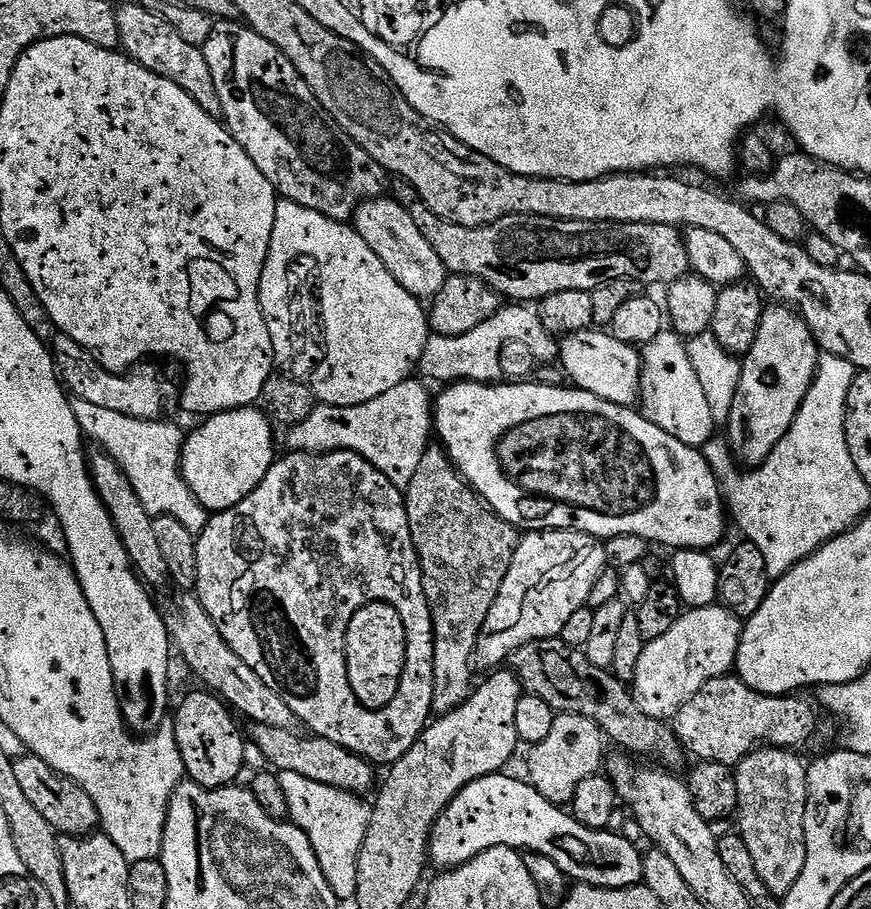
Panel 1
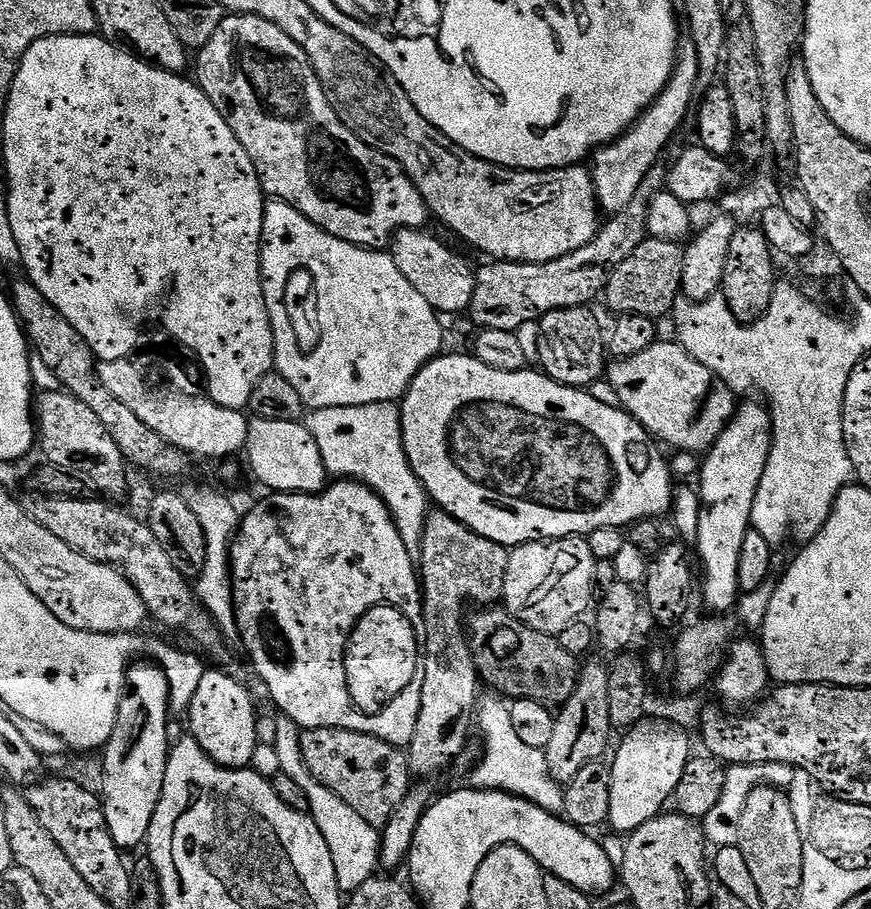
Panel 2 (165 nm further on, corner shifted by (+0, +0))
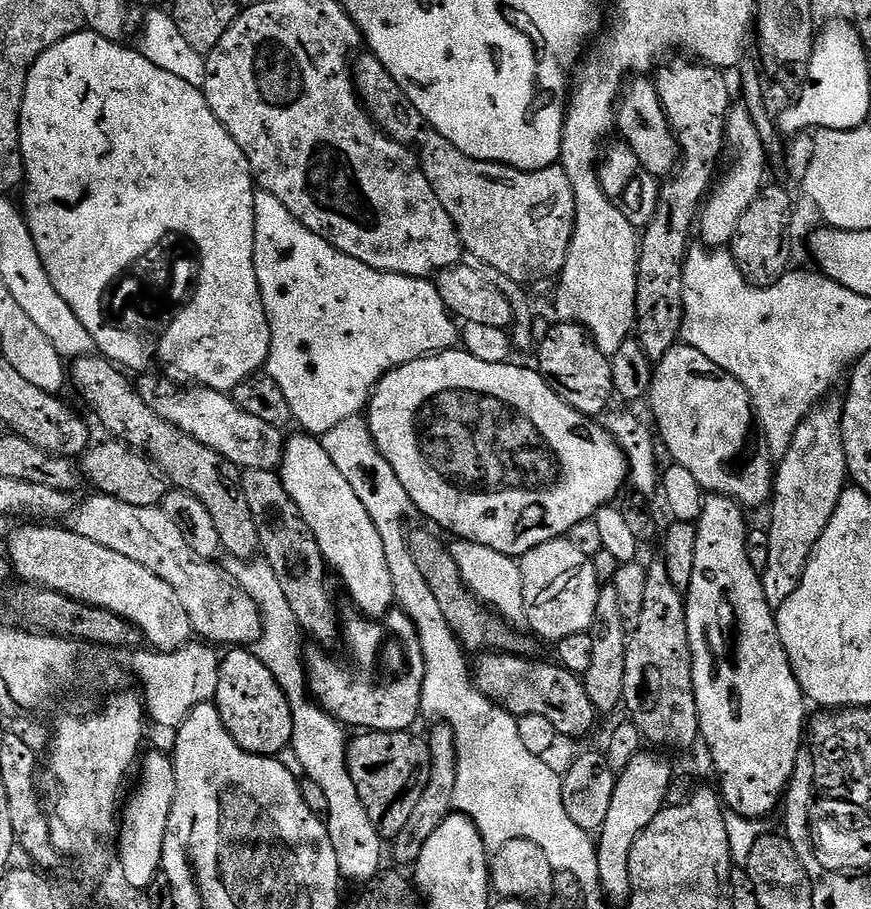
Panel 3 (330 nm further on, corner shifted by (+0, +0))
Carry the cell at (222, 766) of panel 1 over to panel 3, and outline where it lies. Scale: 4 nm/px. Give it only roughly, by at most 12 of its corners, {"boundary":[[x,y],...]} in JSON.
{"boundary":[[255,651],[220,661],[214,701],[251,756],[292,743],[286,694]]}

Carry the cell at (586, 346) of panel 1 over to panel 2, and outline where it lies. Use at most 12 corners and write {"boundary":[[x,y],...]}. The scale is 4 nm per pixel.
{"boundary":[[683,343],[607,365],[661,445],[707,453],[737,393]]}

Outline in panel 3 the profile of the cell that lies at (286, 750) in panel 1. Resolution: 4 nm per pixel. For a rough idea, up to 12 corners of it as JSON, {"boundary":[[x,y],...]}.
{"boundary":[[347,741],[348,773],[381,841],[410,822],[428,778],[425,741]]}

